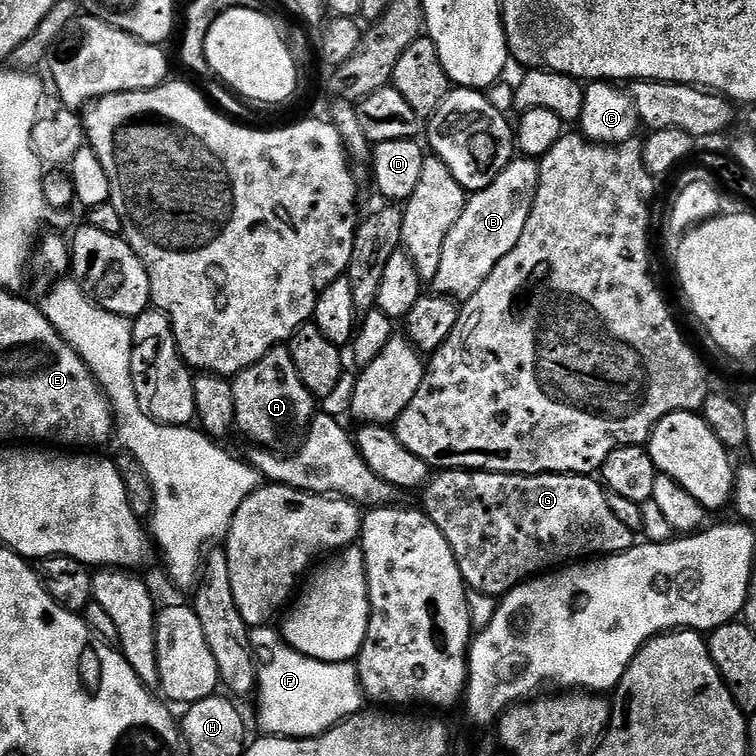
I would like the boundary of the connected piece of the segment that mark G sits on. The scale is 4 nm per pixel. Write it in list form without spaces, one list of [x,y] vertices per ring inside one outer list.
[[[444,470],[429,479],[422,495],[422,511],[442,530],[465,585],[495,598],[507,596],[517,584],[533,576],[589,558],[614,556],[634,544],[632,531],[622,526],[610,510],[603,483],[588,474],[543,472],[541,476],[519,476],[513,472]]]

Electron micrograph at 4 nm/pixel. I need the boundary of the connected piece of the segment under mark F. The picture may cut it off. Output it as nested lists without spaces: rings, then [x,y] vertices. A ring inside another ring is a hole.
[[[287,646],[279,647],[273,650],[272,657],[265,664],[263,661],[258,672],[261,733],[285,738],[323,736],[325,732],[335,728],[341,720],[357,715],[365,707],[366,697],[360,691],[360,676],[356,672],[355,663],[331,664],[303,656],[301,652]]]

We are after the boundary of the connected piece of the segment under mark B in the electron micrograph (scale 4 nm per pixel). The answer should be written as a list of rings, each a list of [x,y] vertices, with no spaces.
[[[513,158],[490,186],[469,195],[458,222],[454,222],[454,230],[446,234],[442,263],[430,282],[433,293],[463,302],[479,290],[486,278],[490,278],[494,266],[518,246],[518,238],[522,238],[522,230],[526,230],[526,218],[530,218],[539,177],[540,166],[535,159]]]

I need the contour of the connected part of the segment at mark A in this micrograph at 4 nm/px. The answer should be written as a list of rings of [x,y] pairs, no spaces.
[[[287,347],[272,348],[254,366],[236,375],[232,380],[232,389],[236,428],[242,435],[249,436],[253,445],[284,454],[303,444],[312,418],[317,415],[318,400],[310,394],[310,390],[306,390],[302,378],[298,378],[294,358]]]

